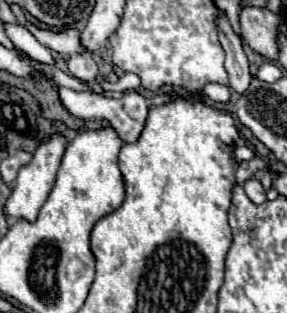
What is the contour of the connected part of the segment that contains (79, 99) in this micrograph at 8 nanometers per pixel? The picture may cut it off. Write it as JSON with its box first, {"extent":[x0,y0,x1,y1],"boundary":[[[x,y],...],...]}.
{"extent":[59,88,149,142],"boundary":[[[59,88],[59,98],[63,102],[63,106],[77,118],[85,118],[85,120],[105,120],[109,122],[117,134],[121,136],[123,142],[135,142],[145,126],[145,118],[147,118],[147,112],[149,112],[149,106],[147,106],[147,98],[135,90],[129,90],[125,92],[119,100],[113,100],[113,98],[105,98],[105,96],[93,96],[91,92],[75,92],[75,90],[69,90],[69,88]]]}

